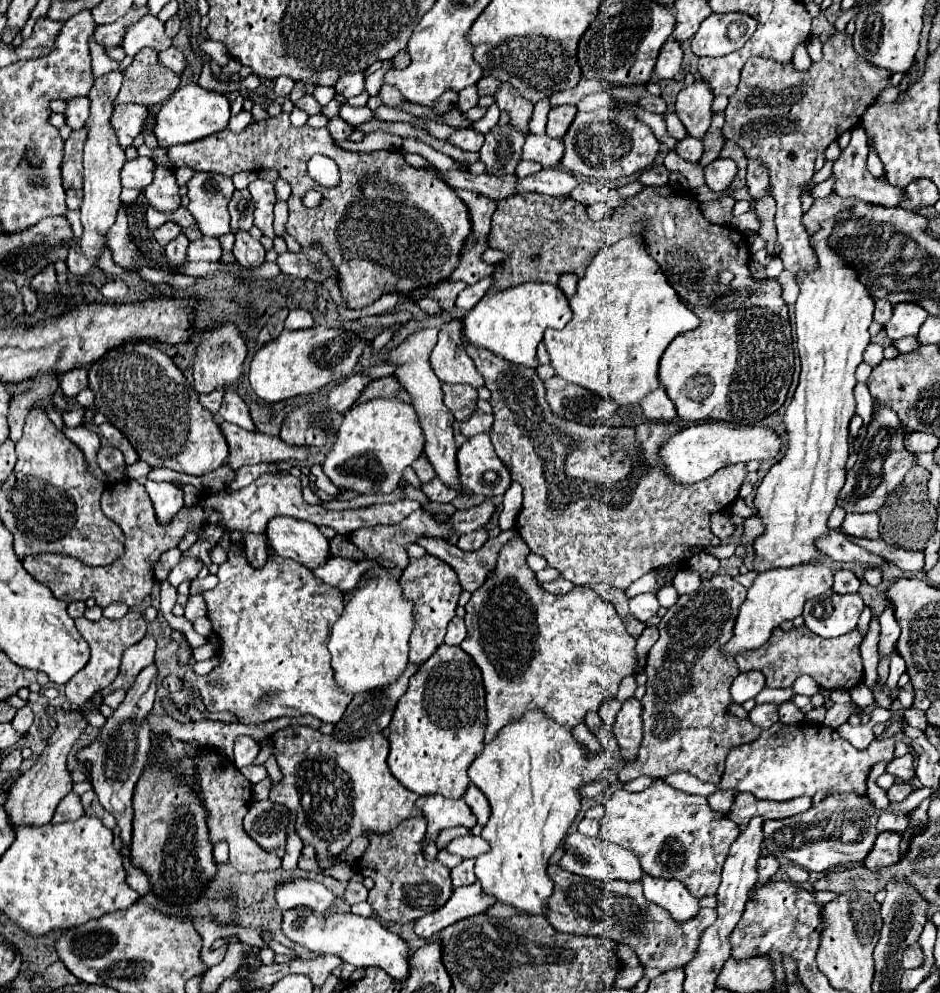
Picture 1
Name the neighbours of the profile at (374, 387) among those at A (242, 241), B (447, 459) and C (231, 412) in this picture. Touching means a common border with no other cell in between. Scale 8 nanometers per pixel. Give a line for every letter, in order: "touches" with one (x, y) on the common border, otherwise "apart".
A: apart
B: touches (403, 388)
C: apart

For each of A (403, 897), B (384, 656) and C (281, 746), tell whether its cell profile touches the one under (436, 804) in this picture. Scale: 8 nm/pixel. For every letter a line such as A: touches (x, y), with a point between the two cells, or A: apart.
A: touches (426, 826)
B: apart
C: touches (418, 807)

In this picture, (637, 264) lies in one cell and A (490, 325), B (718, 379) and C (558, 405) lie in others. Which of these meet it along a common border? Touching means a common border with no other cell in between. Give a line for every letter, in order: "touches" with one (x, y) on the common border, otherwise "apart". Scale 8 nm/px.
A: touches (564, 325)
B: touches (670, 286)
C: touches (589, 390)

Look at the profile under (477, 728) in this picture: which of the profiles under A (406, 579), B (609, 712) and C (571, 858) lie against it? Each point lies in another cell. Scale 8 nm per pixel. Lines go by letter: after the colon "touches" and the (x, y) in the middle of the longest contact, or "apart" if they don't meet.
A: touches (432, 655)
B: apart
C: apart

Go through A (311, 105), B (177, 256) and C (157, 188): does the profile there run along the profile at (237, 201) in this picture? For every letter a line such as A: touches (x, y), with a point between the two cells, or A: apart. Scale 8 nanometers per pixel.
A: apart
B: apart
C: apart

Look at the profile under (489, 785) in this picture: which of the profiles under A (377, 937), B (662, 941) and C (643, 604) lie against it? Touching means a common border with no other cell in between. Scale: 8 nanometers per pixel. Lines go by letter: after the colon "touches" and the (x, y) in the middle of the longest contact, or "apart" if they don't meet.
A: apart
B: touches (552, 890)
C: apart

